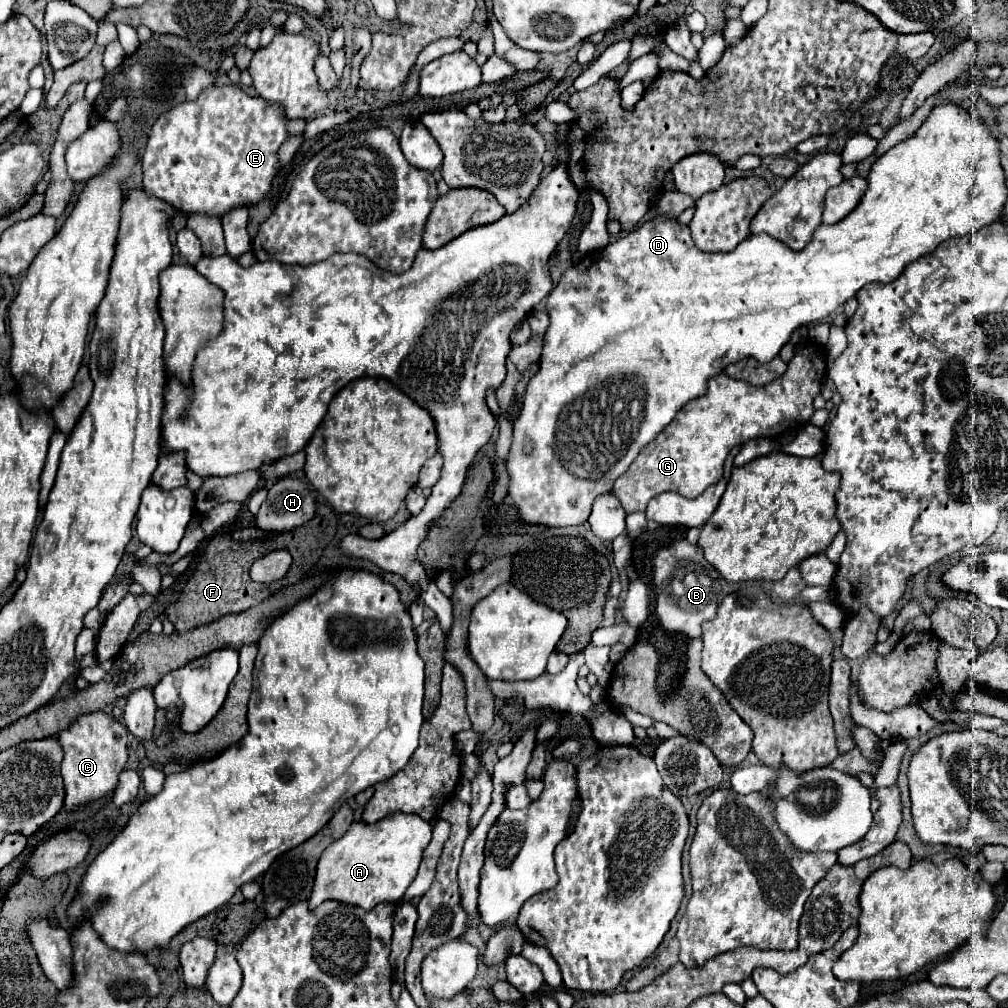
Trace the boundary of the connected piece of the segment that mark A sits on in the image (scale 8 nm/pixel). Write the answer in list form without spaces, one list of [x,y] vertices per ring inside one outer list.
[[[393,813],[373,825],[353,823],[347,833],[333,841],[317,863],[317,875],[309,897],[309,909],[327,899],[373,909],[383,901],[401,901],[405,889],[417,875],[423,849],[431,841],[431,825],[417,815]]]

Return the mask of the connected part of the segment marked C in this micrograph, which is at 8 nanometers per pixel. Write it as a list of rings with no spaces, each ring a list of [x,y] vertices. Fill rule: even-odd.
[[[97,711],[83,715],[67,731],[59,733],[59,743],[65,751],[61,761],[61,775],[65,785],[65,811],[77,811],[87,803],[105,797],[117,785],[119,773],[127,763],[127,729],[119,725],[111,715]]]

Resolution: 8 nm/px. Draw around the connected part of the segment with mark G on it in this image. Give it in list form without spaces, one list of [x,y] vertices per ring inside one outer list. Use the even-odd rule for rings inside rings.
[[[799,343],[795,349],[795,357],[789,361],[789,369],[783,377],[779,377],[777,381],[765,385],[765,387],[753,387],[747,381],[739,381],[739,379],[729,379],[725,373],[713,377],[709,381],[709,393],[689,401],[675,417],[673,423],[669,423],[665,427],[665,431],[661,431],[649,445],[645,445],[641,449],[641,453],[637,455],[637,459],[633,461],[633,465],[629,467],[629,471],[625,475],[621,475],[615,481],[615,489],[613,493],[617,495],[617,499],[621,499],[625,513],[635,513],[635,511],[645,511],[649,499],[653,499],[655,495],[661,495],[665,491],[675,491],[683,497],[699,497],[709,485],[717,483],[723,477],[723,463],[727,459],[727,453],[741,443],[747,443],[749,439],[757,439],[757,437],[775,437],[781,433],[781,427],[801,427],[809,421],[809,417],[813,415],[813,399],[821,389],[821,381],[825,377],[827,371],[827,359],[825,359],[825,351],[821,345],[817,343]]]

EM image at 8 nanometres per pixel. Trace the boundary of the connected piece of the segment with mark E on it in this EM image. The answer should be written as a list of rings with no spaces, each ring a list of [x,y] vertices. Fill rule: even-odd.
[[[213,85],[199,99],[185,101],[155,121],[143,153],[143,189],[183,213],[203,213],[209,217],[221,217],[239,205],[253,205],[271,189],[277,173],[277,149],[287,139],[285,125],[287,121],[277,105],[265,105],[265,101],[243,93],[237,85]]]

